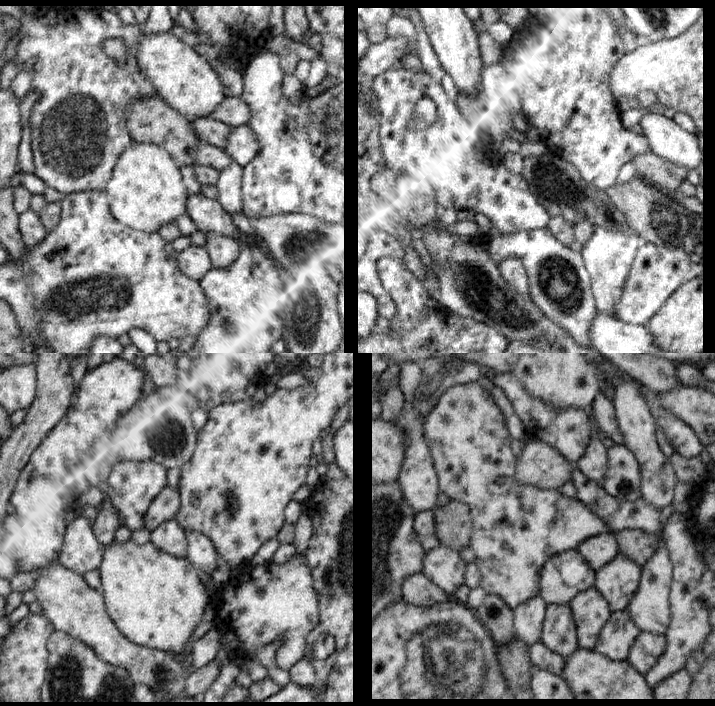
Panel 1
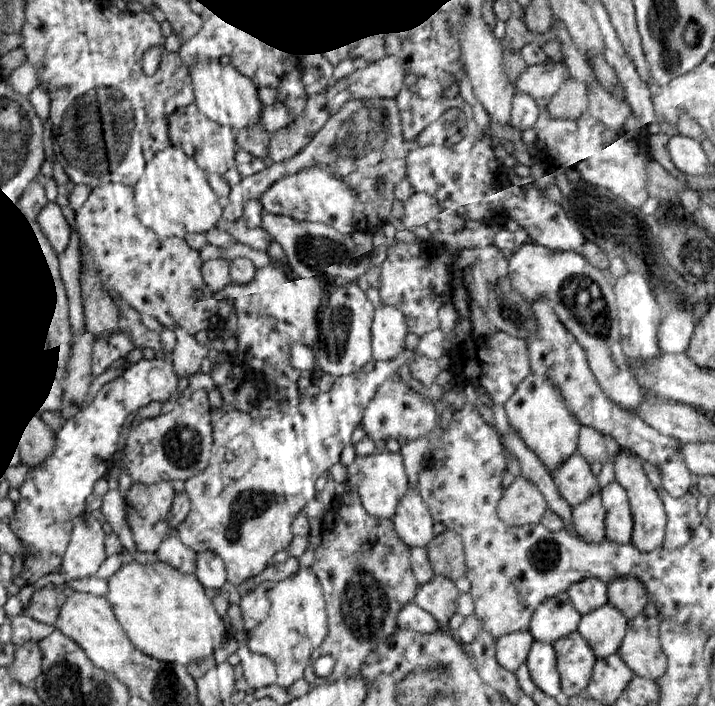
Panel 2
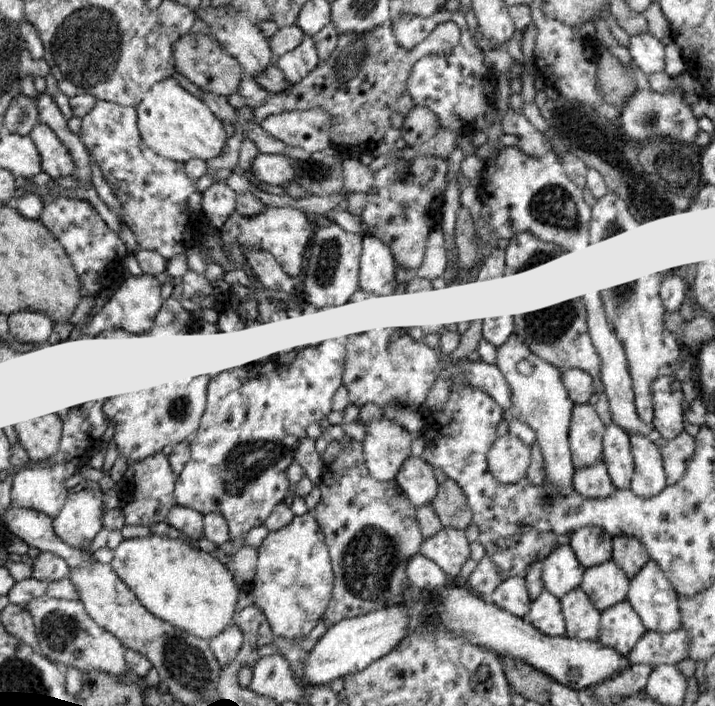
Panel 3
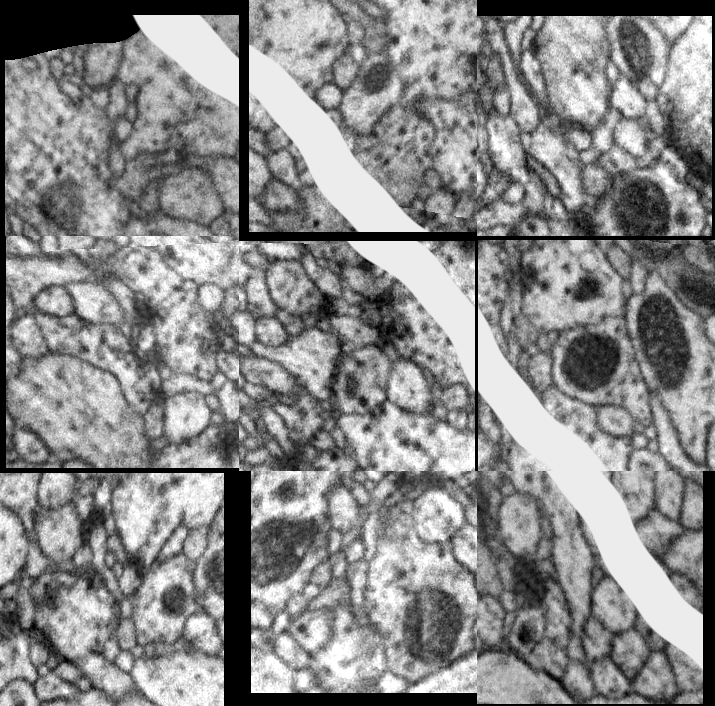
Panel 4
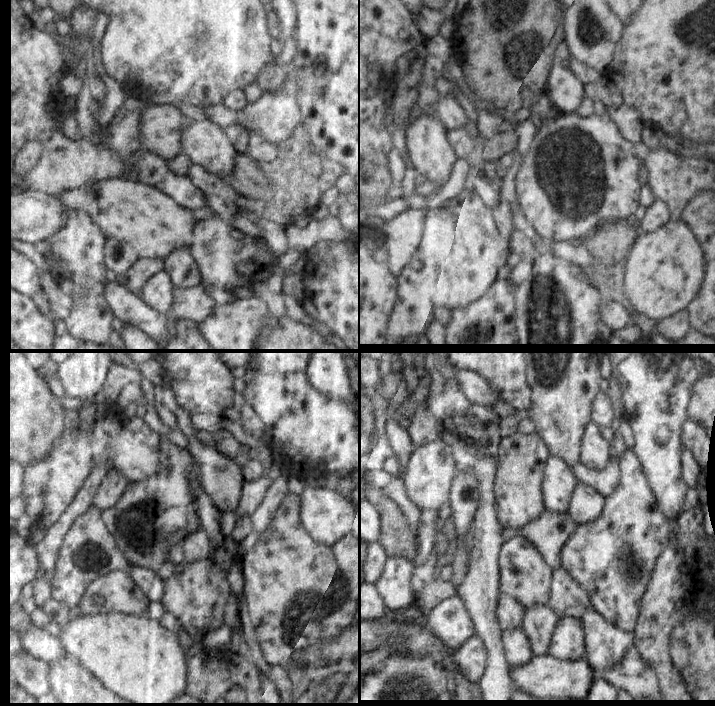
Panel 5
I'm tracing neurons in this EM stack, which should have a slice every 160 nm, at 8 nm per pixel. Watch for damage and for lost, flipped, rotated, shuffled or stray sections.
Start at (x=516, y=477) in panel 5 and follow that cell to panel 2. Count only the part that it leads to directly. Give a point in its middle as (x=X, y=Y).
(x=575, y=481)

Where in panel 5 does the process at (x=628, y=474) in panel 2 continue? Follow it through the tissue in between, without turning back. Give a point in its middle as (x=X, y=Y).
(x=587, y=504)

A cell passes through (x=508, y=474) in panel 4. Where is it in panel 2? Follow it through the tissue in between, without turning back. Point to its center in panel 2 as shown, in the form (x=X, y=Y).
(x=539, y=412)

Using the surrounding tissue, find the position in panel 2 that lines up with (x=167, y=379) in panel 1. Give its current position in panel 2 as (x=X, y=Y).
(x=195, y=380)

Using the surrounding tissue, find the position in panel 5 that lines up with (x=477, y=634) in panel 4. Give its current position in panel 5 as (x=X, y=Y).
(x=381, y=589)

